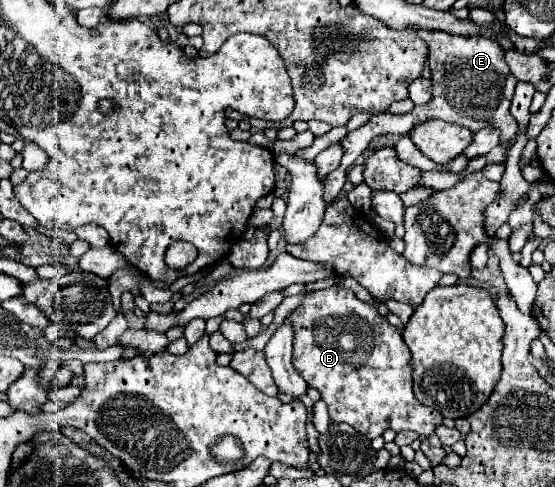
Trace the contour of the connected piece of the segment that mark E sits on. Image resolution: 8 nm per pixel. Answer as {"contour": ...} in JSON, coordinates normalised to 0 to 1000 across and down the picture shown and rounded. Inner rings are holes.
{"contour":[[[753,66],[753,70],[760,82],[768,82],[768,90],[775,99],[771,131],[775,131],[778,172],[782,172],[778,205],[764,218],[746,218],[742,230],[724,234],[724,238],[710,238],[699,230],[674,234],[663,255],[631,271],[613,292],[620,304],[613,345],[605,345],[587,363],[584,382],[587,419],[602,415],[602,407],[613,398],[613,390],[623,374],[623,349],[663,304],[667,287],[681,275],[735,275],[739,263],[746,263],[746,255],[760,255],[768,246],[793,242],[800,251],[829,255],[847,267],[890,259],[905,271],[905,279],[901,279],[905,296],[915,296],[930,279],[933,255],[930,255],[926,238],[919,234],[919,205],[926,197],[926,181],[933,172],[933,160],[915,144],[905,94],[890,82],[879,82],[879,78],[811,74],[804,66]]]}

